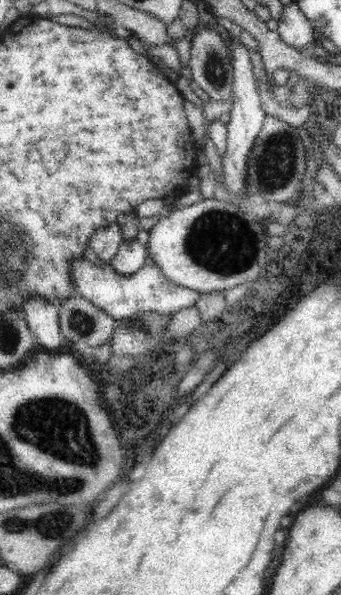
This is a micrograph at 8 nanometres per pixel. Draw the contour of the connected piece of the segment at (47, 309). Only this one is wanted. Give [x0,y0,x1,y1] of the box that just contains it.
[23,298,63,352]

